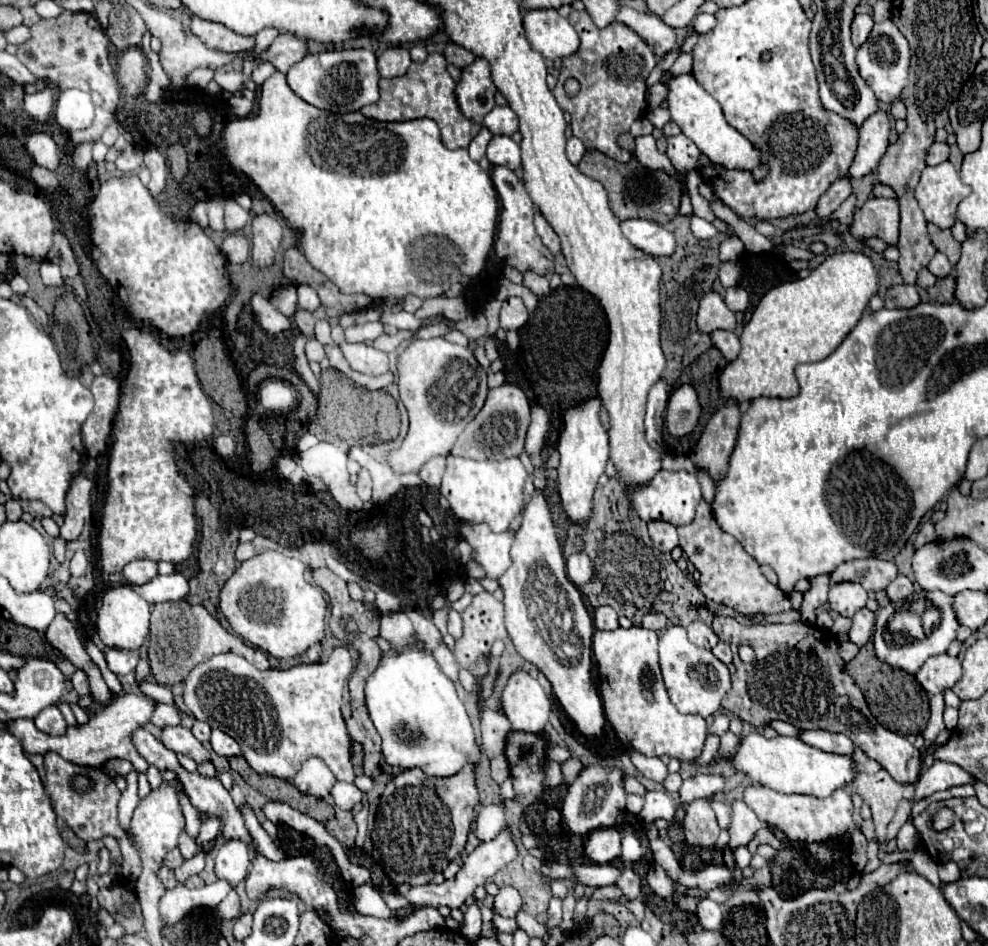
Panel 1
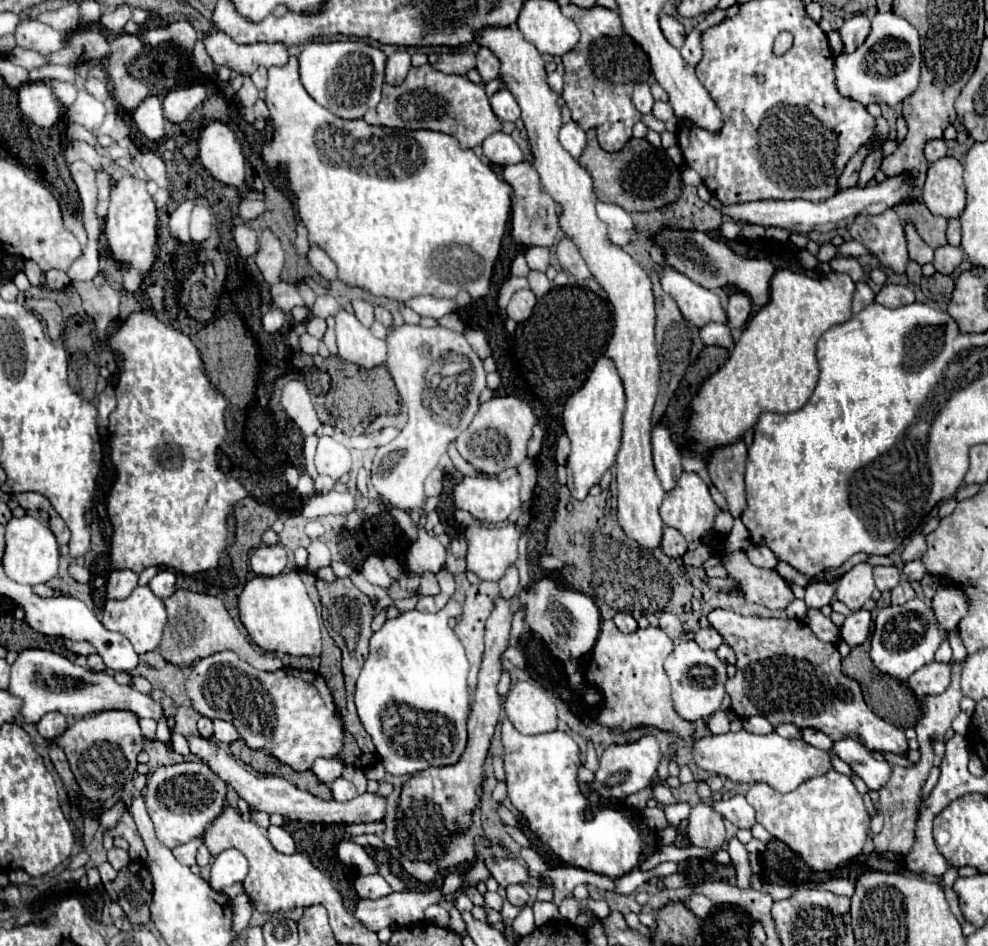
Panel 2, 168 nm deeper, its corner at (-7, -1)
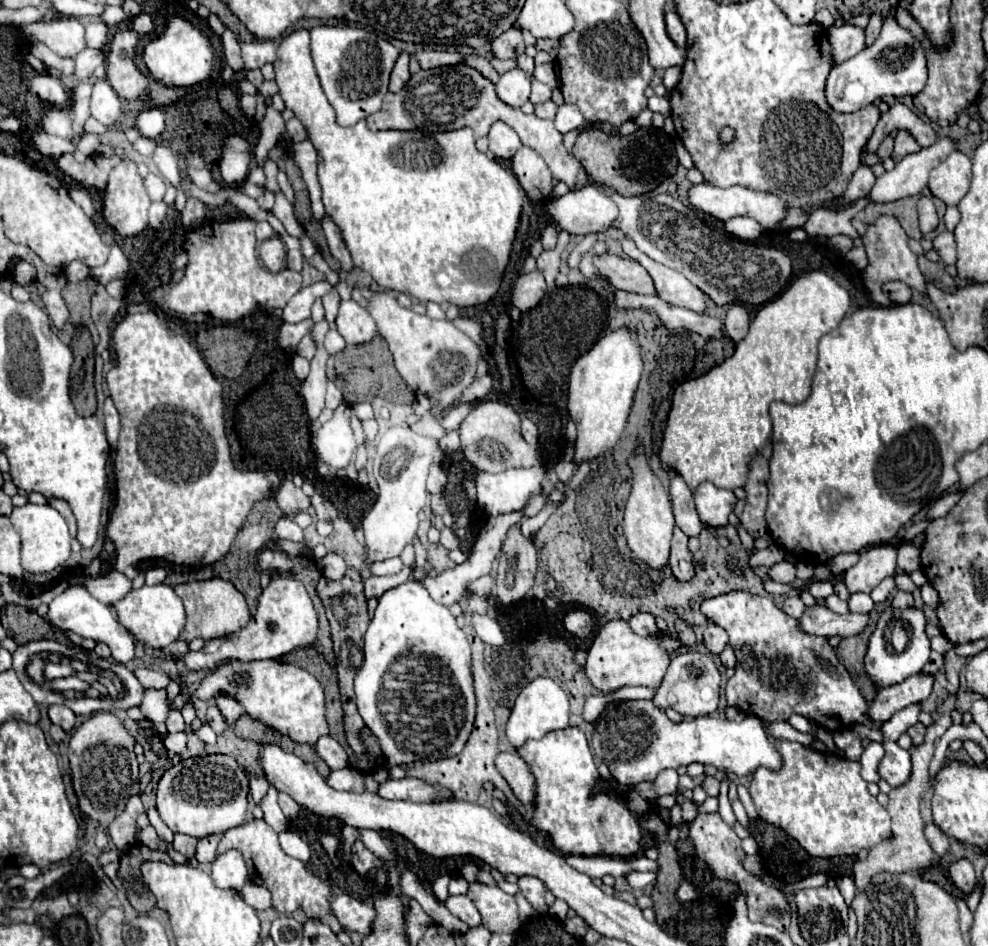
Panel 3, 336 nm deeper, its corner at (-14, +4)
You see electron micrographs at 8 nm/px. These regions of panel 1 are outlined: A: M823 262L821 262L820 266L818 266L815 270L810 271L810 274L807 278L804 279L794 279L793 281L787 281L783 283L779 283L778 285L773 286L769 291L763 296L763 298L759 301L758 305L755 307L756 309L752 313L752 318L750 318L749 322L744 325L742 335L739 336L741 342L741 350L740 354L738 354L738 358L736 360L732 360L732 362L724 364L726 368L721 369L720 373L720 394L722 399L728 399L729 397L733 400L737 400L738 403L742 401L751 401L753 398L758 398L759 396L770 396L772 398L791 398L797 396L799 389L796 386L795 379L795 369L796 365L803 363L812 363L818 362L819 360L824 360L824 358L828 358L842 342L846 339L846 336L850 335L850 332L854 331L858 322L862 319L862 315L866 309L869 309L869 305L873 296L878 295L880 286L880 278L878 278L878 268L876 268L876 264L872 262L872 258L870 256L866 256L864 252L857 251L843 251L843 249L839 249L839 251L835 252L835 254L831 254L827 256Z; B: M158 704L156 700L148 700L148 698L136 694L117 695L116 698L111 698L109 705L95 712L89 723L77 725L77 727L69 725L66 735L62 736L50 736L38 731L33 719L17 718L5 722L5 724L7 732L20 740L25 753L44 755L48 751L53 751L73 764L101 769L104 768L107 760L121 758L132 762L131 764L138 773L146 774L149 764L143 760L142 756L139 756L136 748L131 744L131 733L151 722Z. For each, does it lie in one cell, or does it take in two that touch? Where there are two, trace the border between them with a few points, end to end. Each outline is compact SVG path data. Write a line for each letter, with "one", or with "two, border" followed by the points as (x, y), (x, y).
A: one
B: one

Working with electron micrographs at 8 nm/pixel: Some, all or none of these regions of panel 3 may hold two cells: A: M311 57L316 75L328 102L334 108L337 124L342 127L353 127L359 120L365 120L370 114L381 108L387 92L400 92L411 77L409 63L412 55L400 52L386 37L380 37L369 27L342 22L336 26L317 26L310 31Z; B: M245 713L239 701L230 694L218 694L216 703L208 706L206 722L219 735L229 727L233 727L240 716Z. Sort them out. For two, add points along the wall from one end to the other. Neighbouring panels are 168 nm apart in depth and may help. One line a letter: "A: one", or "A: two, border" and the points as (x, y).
A: two, border (401, 53), (393, 63), (388, 78), (389, 90)
B: two, border (215, 704), (221, 716), (228, 727)

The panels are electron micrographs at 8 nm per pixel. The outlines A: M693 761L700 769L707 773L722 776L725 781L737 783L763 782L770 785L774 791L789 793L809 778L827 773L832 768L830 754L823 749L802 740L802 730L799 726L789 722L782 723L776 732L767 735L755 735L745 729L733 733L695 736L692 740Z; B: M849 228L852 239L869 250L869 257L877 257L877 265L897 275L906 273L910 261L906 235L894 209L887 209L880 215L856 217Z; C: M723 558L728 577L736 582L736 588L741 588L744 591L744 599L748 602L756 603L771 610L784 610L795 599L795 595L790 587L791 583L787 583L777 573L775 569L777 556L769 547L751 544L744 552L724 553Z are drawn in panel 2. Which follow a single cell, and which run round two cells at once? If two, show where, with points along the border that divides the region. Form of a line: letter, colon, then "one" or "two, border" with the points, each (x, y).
A: two, border (775, 732), (787, 738), (798, 738), (801, 740)
B: one
C: two, border (744, 551), (746, 556), (755, 565), (764, 568), (774, 568)

